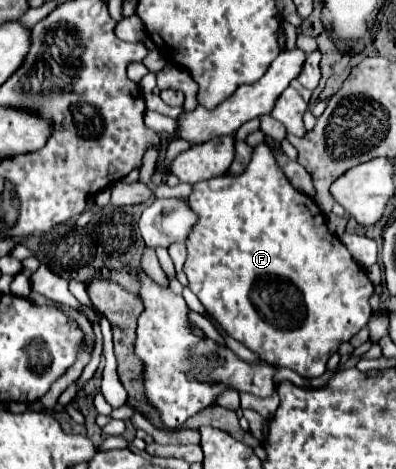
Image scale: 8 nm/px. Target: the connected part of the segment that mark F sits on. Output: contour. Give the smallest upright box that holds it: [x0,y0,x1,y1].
[183,144,373,378]

